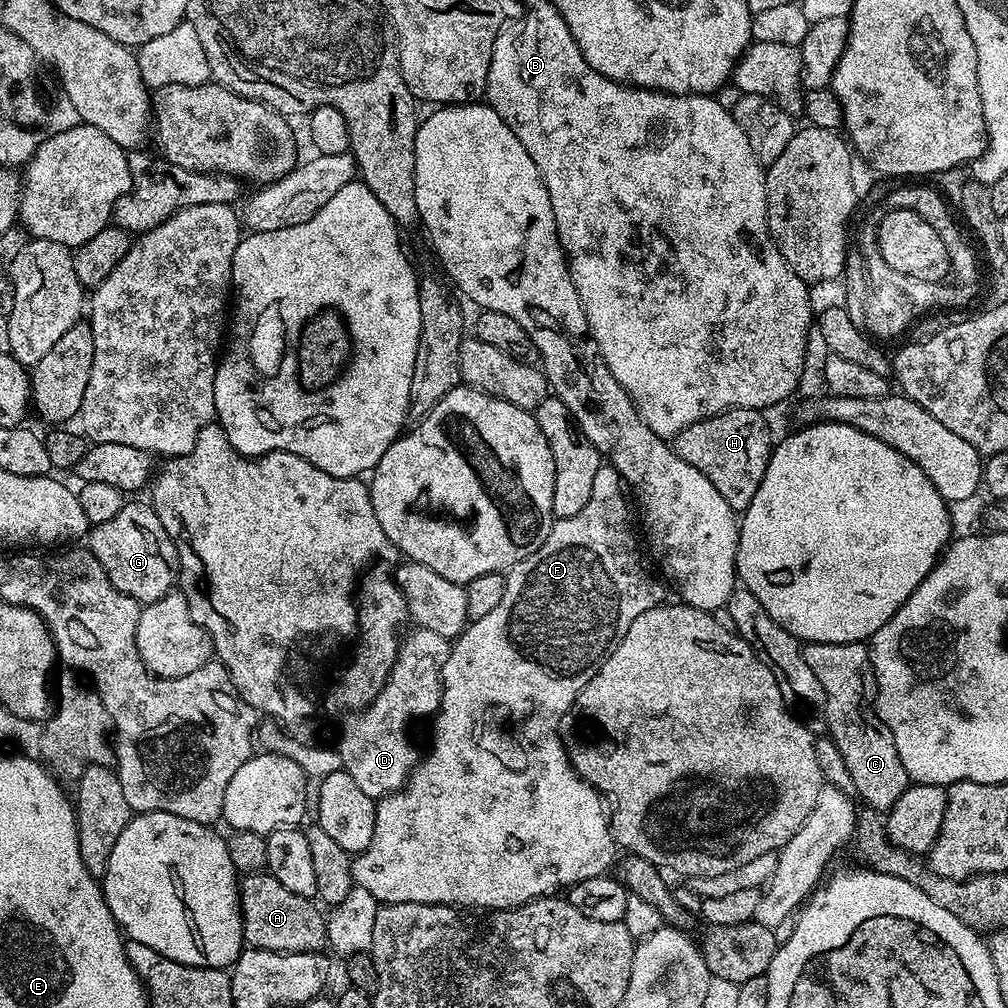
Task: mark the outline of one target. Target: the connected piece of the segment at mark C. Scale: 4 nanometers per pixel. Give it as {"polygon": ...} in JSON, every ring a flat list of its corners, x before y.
{"polygon":[[814,642,813,644,805,643,803,649,806,666,810,666,810,670,814,670,818,682,822,682,822,690,826,694,826,702,822,709,822,715,828,719,826,732,838,746,838,750,842,754,842,762,846,762,846,770,850,770,855,795,857,797,860,795,867,807,874,808,881,814,887,813,888,809,894,806,894,802,898,802,898,798,902,798,910,781,906,774,906,766,902,766,902,762,898,758,898,746,894,746,894,734,890,734,890,726,886,726,883,722,872,724,876,702,876,675,869,645,864,642,855,644]]}

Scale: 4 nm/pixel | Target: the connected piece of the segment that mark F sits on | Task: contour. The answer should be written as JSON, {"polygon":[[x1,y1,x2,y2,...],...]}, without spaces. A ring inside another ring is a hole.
{"polygon":[[607,462,601,463,598,474,594,474,594,490,590,502,586,502,586,506,582,506,578,514,556,520,544,545,534,550,534,554,522,558,522,562,518,562,513,568,507,569,504,593,498,606,494,606,490,614,482,614,482,618,471,621,464,631,451,641,448,657,442,666,444,689,440,695,440,708,431,721,432,745,428,748,428,757,425,760,423,757,412,769,412,774,403,788,376,800,374,838,370,846,352,862,353,881,359,887,361,884,373,896,373,901,381,905,422,902,451,904,464,910,503,910,517,908,526,902,537,900,540,896,555,896,561,890,567,890,586,878,605,875,611,869,608,867,612,864,612,855,617,855,618,849,612,838,610,812,606,807,605,797,573,768,569,749,564,749,564,744,560,741,560,719,568,711,573,711,576,699,586,682,590,682,590,678,598,674,602,662,606,662,609,654,622,642,626,630,630,630,630,622,634,622,638,614,665,603,663,586,652,577,651,570,644,565,644,556,640,553,642,540,638,532,636,537,636,532,632,529,632,516,634,520,634,512,626,495,626,485,618,470,614,470],[491,708,500,708,500,716,491,716,488,713]]}

